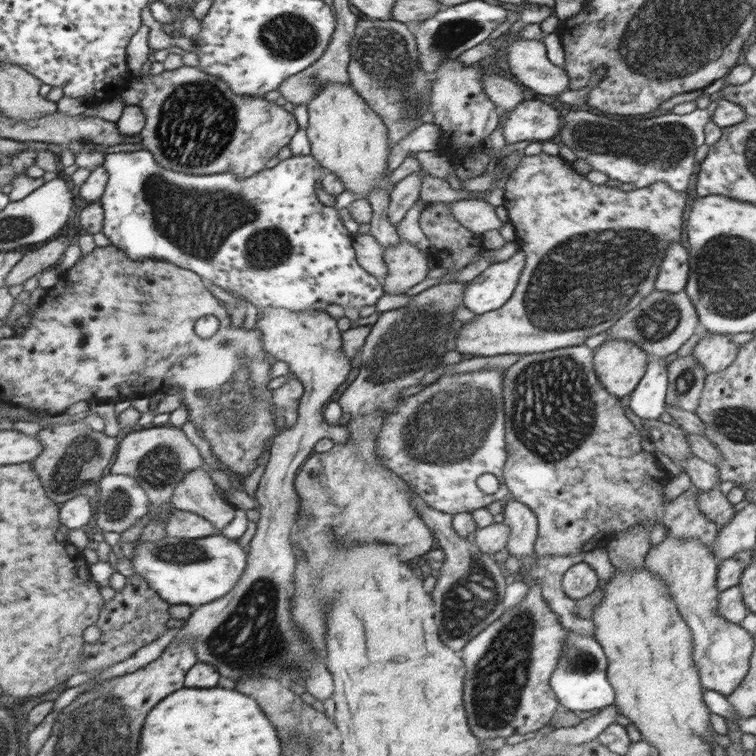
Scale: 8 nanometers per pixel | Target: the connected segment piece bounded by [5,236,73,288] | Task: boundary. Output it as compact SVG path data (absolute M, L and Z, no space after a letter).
M59 236L59 238L49 241L41 248L25 253L21 262L13 267L7 275L7 279L5 279L6 287L21 286L29 278L38 276L45 268L57 266L67 252L67 248L71 245L73 245L71 238Z

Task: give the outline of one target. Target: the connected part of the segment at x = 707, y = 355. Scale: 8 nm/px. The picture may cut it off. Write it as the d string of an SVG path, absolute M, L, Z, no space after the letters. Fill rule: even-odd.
M711 333L711 335L699 339L692 349L691 355L695 361L701 363L705 374L723 370L735 360L738 344L731 342L723 333Z

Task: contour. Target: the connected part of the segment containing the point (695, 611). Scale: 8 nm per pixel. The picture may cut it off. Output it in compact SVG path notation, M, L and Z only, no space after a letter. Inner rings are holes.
M665 535L660 544L650 546L644 561L645 568L666 584L675 607L691 629L693 662L701 675L703 686L725 697L731 694L749 672L755 638L750 631L723 620L718 614L718 559L697 538L682 540Z

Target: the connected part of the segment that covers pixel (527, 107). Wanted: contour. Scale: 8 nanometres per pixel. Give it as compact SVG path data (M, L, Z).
M521 100L501 122L507 148L523 140L547 140L557 134L559 114L541 100Z

